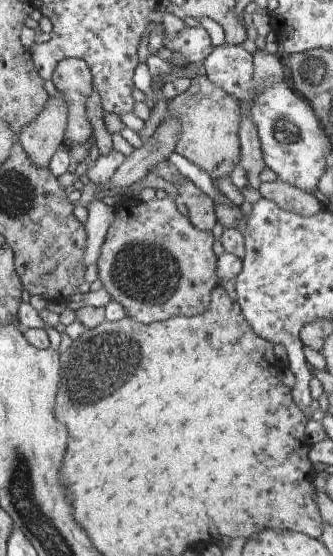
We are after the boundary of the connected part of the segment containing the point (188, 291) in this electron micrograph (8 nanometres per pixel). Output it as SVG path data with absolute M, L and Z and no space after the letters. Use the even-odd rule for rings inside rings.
M171 195L151 201L123 196L113 209L115 219L109 226L97 262L99 280L109 292L111 300L119 302L126 316L141 324L163 322L176 315L195 317L205 313L212 302L213 290L219 286L216 272L218 257L212 248L215 241L212 232L195 228L177 210L175 197Z

